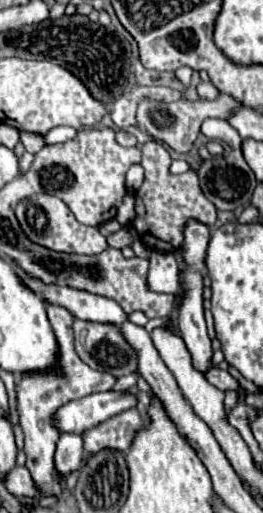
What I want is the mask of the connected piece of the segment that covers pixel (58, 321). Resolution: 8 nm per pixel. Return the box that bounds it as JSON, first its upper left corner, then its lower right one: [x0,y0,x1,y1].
[16,302,116,496]

